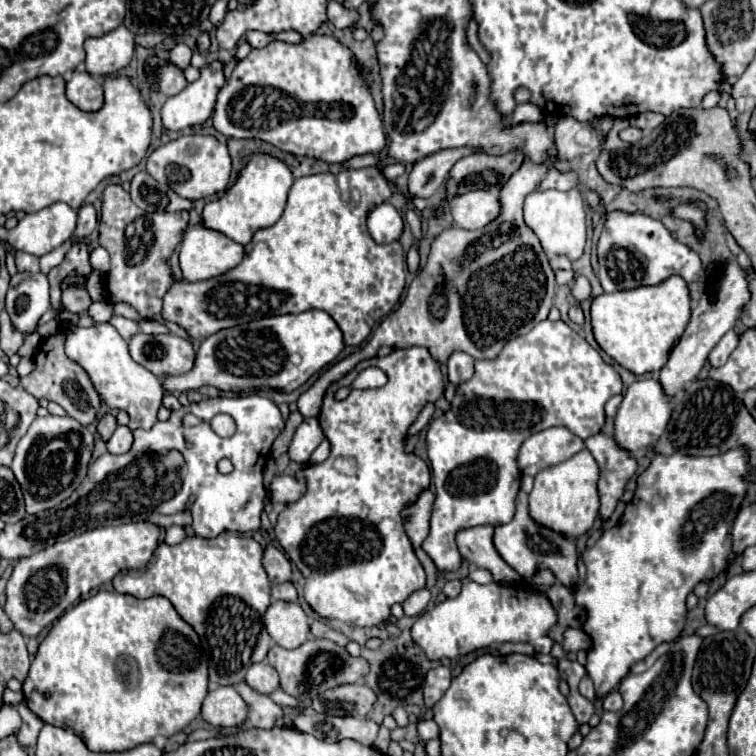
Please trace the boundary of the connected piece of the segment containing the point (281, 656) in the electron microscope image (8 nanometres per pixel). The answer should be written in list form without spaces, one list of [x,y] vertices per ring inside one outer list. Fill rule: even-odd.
[[[308,639],[306,643],[302,643],[300,647],[292,649],[292,651],[288,651],[280,645],[274,645],[268,651],[266,661],[272,663],[272,667],[278,671],[280,687],[286,693],[290,693],[292,697],[296,697],[298,701],[314,697],[314,695],[324,693],[326,689],[332,689],[338,685],[358,683],[370,671],[370,665],[364,657],[352,657],[346,651],[346,647],[342,647],[330,639]]]

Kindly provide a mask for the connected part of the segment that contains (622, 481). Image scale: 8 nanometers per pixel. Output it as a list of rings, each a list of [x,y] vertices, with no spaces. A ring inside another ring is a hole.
[[[596,433],[586,439],[586,449],[594,455],[600,465],[598,493],[600,493],[600,517],[606,519],[612,515],[618,499],[626,491],[628,479],[636,473],[638,461],[630,451],[624,451],[612,435]]]

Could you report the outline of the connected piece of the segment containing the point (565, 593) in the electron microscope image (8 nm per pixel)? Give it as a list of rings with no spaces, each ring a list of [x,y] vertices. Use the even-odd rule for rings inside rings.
[[[562,583],[550,585],[546,587],[546,597],[550,599],[550,603],[554,605],[556,613],[558,613],[558,625],[552,629],[552,639],[556,643],[562,643],[564,639],[564,631],[568,627],[576,627],[582,629],[582,625],[586,623],[586,609],[578,607],[574,601],[574,591]]]

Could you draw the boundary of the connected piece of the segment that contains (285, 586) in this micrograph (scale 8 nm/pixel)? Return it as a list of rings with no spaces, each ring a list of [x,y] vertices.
[[[286,581],[286,583],[280,583],[280,585],[274,585],[272,587],[272,599],[282,599],[282,601],[296,601],[296,587],[292,585],[292,581]]]

